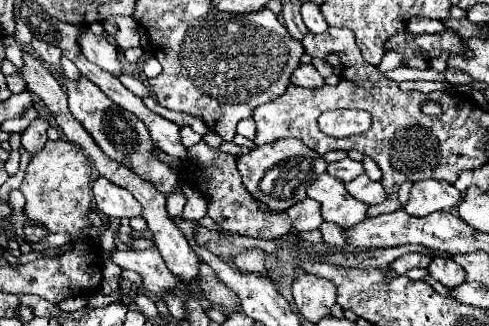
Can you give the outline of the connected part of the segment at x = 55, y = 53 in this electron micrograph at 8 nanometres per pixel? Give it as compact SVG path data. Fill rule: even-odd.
M33 39L31 45L33 45L33 53L39 55L41 61L51 63L51 65L59 65L59 61L61 61L61 51L59 51L59 47L49 45L49 43L43 43L43 41L39 41L39 39Z

